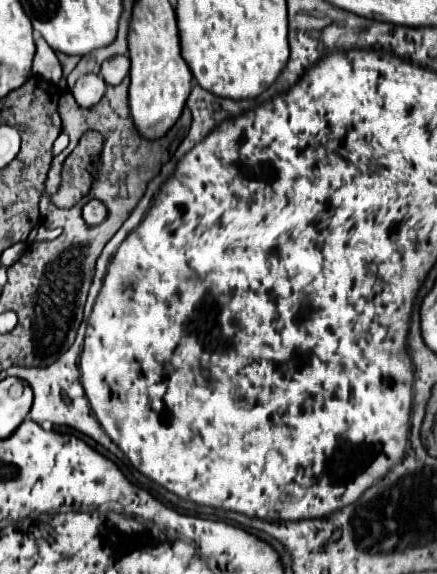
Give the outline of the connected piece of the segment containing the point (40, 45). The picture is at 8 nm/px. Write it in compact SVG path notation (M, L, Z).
M37 32L33 34L35 38L35 58L33 58L33 74L43 78L43 80L49 80L49 82L59 82L59 78L63 76L61 72L61 64L55 56L55 52L49 48L49 44L43 40L43 36L39 36Z

